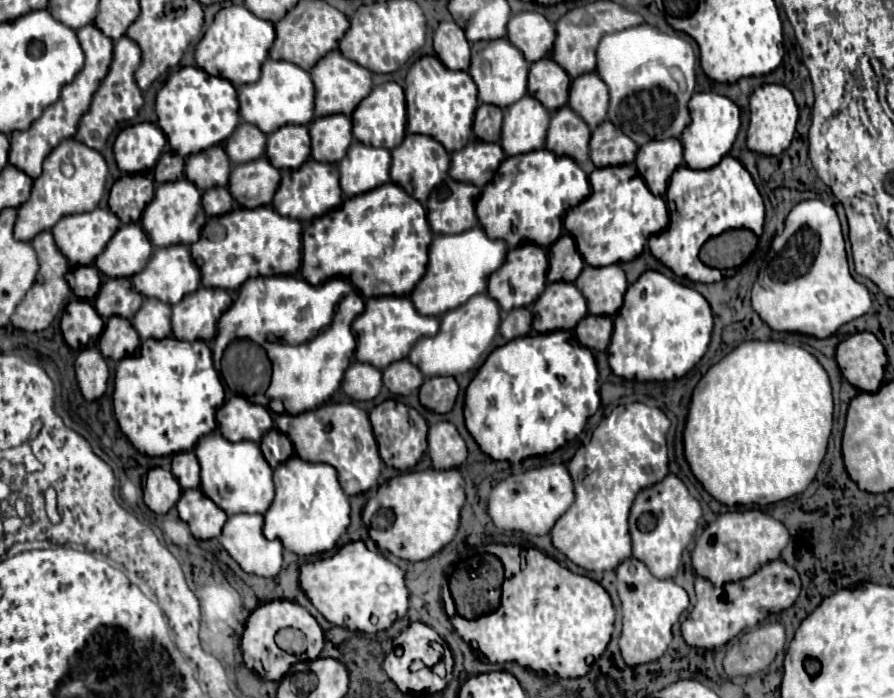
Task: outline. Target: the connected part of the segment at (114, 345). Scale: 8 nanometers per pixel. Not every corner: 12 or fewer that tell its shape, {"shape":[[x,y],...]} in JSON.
{"shape":[[110,318],[100,352],[110,360],[132,356],[140,338],[126,318]]}

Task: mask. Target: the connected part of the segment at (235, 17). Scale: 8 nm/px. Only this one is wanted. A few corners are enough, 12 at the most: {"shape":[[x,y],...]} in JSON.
{"shape":[[244,6],[216,14],[194,56],[234,86],[256,82],[272,22]]}

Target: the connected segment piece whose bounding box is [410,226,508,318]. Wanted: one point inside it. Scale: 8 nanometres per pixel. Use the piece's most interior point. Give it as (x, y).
(459, 266)

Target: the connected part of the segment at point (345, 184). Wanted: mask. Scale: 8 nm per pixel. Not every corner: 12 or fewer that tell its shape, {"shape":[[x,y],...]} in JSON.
{"shape":[[352,142],[340,160],[348,198],[390,180],[390,152]]}

